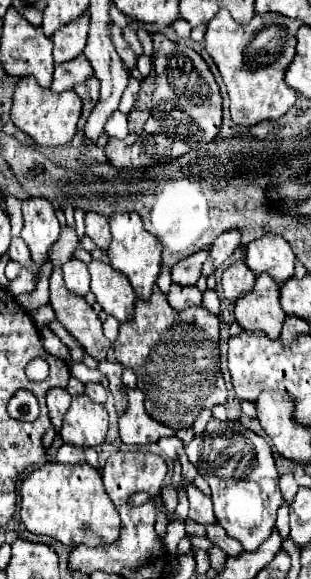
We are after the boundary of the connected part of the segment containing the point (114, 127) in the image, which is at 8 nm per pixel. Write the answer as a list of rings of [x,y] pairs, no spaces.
[[[116,110],[107,120],[104,129],[109,137],[124,139],[128,135],[127,116]]]

